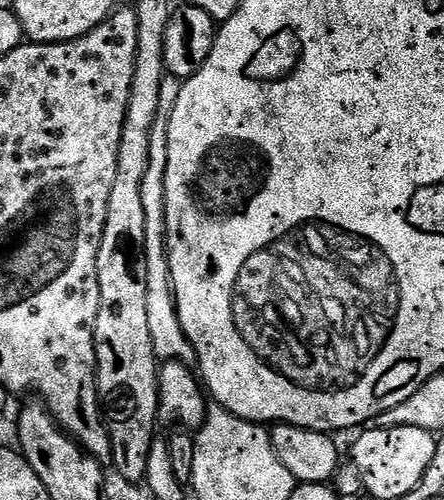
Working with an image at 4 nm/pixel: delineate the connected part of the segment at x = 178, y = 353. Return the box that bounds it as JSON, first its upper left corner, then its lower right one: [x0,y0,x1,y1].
[141,74,195,361]

